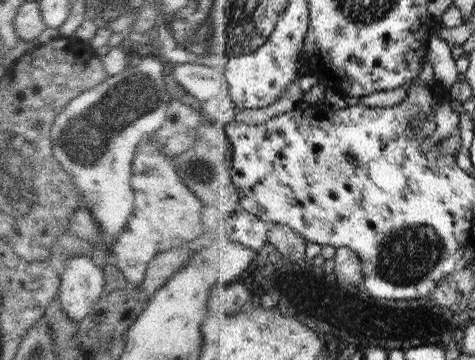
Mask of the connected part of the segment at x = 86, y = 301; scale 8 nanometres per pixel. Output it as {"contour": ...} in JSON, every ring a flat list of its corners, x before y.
{"contour":[[71,254,65,262,57,290,63,311,78,323,85,318,104,292,104,271,89,256]]}

